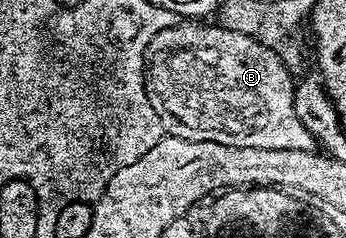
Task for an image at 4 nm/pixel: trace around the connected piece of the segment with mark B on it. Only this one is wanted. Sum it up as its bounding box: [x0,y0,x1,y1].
[144,22,314,151]

